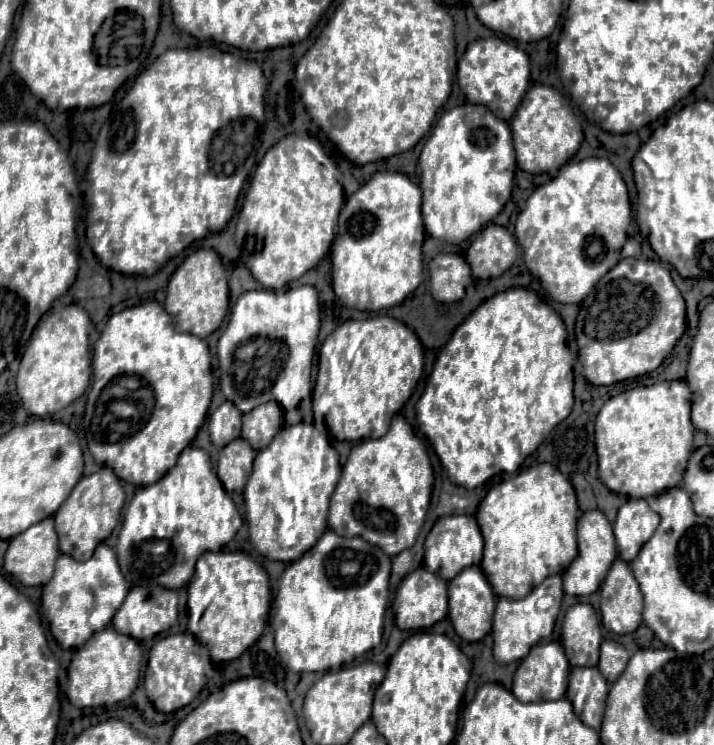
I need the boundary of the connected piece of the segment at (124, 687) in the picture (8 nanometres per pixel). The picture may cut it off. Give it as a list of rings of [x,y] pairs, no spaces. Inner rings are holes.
[[[111,625],[97,631],[71,659],[67,669],[69,701],[75,707],[101,707],[127,699],[139,683],[142,658],[141,647],[133,637],[117,633]]]

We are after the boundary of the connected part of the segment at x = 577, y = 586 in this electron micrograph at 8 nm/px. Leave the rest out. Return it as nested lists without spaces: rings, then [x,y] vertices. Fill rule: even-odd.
[[[585,511],[579,521],[577,521],[577,543],[579,543],[579,553],[571,561],[571,565],[565,569],[563,577],[563,591],[567,595],[591,595],[599,589],[601,581],[605,579],[605,573],[609,571],[609,565],[617,559],[617,545],[613,537],[611,523],[607,517],[599,511]]]

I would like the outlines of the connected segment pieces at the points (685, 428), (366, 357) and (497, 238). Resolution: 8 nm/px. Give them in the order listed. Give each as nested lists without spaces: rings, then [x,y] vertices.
[[[659,381],[649,387],[635,387],[611,397],[599,411],[595,421],[595,451],[599,455],[599,479],[613,493],[627,497],[651,497],[679,485],[687,459],[691,455],[691,391],[685,381]]]
[[[373,317],[365,321],[349,319],[341,323],[321,345],[318,358],[318,373],[312,393],[313,418],[315,413],[315,427],[321,431],[325,431],[326,424],[334,448],[335,441],[349,441],[352,449],[363,439],[383,437],[389,429],[391,417],[411,397],[423,373],[423,345],[411,329],[391,317]]]
[[[495,223],[483,227],[467,249],[467,263],[477,279],[491,279],[503,275],[517,257],[517,243],[513,235]]]

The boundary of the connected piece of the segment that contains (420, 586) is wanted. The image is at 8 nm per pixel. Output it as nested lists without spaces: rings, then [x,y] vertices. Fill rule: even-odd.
[[[425,567],[415,569],[397,587],[393,599],[393,611],[399,629],[423,629],[435,625],[448,614],[447,581],[437,577],[435,573],[429,573]]]

